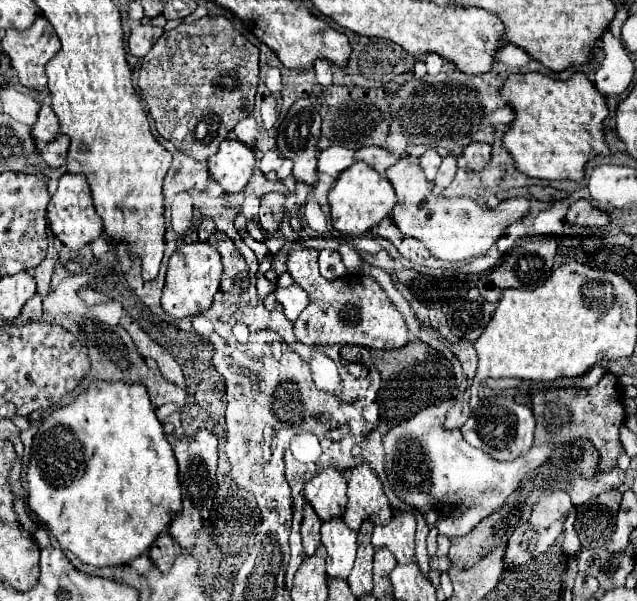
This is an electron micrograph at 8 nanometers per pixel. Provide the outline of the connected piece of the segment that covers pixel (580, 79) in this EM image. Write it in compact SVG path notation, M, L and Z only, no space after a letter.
M538 72L510 74L502 94L510 102L516 114L516 120L510 124L510 130L504 134L504 146L508 148L508 152L512 152L514 164L522 174L530 178L542 178L542 180L582 182L584 168L590 158L598 154L602 156L612 154L604 140L604 120L608 116L606 98L596 90L596 86L582 72L576 72L570 80L554 80Z

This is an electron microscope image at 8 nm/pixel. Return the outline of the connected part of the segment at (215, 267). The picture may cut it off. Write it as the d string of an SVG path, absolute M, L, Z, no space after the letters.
M208 242L182 244L168 260L166 284L162 290L162 308L172 318L186 318L202 314L212 306L214 294L220 290L222 262L216 250Z

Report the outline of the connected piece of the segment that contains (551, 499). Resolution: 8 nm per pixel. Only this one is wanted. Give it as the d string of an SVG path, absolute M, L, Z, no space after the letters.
M554 492L554 494L546 496L538 506L534 506L530 522L540 522L540 528L548 528L556 520L568 516L572 512L572 508L574 508L574 504L570 502L568 494Z

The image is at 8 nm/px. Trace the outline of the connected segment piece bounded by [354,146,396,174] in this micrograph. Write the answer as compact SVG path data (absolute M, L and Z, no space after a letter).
M364 146L360 150L356 150L354 154L354 160L362 160L366 162L368 166L372 166L376 172L384 174L384 170L390 166L392 160L396 160L386 148L382 146Z

